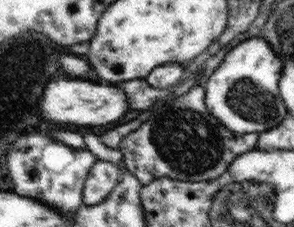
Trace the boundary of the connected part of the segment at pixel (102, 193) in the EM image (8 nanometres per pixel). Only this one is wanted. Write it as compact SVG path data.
M99 161L88 178L84 190L85 204L95 206L108 200L117 186L124 180L124 170L120 164Z

